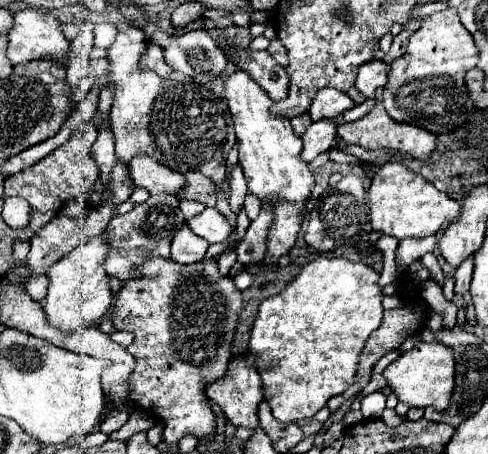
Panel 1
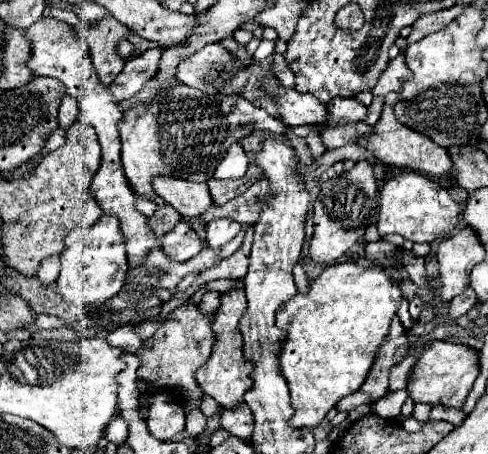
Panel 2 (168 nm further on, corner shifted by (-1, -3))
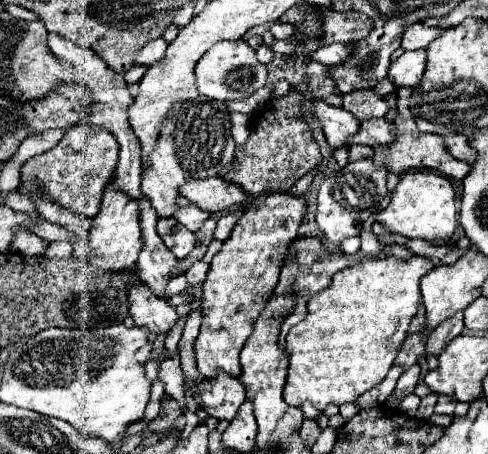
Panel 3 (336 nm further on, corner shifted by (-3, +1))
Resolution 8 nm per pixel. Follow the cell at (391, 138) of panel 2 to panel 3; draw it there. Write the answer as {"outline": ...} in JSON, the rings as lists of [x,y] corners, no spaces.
{"outline":[[[402,87],[397,91],[397,119],[395,119],[395,127],[397,127],[397,141],[389,147],[377,147],[375,149],[375,165],[379,167],[385,167],[389,173],[407,173],[411,169],[435,169],[447,177],[453,177],[453,179],[465,179],[467,173],[469,173],[469,165],[465,161],[459,161],[455,157],[449,155],[449,151],[443,147],[443,137],[439,135],[429,135],[429,133],[421,133],[415,125],[415,117],[411,115],[409,111],[409,97],[411,97],[413,89],[410,87]]]}

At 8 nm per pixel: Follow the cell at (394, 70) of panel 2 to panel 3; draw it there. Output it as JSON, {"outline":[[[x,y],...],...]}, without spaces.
{"outline":[[[405,51],[397,61],[391,63],[389,77],[397,87],[417,87],[427,65],[427,51]]]}

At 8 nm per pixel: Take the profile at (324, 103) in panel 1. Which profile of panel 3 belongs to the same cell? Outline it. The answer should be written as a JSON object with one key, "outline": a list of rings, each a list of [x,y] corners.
{"outline":[[[359,89],[343,95],[343,109],[353,113],[359,121],[367,121],[373,117],[385,117],[389,105],[385,97],[379,97],[373,89]]]}

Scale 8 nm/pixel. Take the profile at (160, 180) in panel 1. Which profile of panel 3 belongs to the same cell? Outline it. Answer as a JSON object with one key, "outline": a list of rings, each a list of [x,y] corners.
{"outline":[[[207,177],[207,179],[191,179],[183,185],[181,195],[187,197],[193,205],[205,211],[223,211],[231,205],[237,205],[249,197],[243,193],[239,185],[225,181],[223,177]]]}

